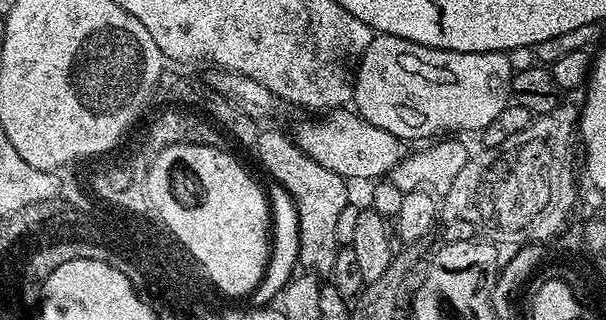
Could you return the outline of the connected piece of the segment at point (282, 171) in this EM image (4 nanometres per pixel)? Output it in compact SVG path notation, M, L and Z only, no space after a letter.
M259 131L256 152L259 162L271 176L269 179L282 186L294 199L300 228L299 265L319 278L329 277L340 249L336 222L340 218L340 210L344 210L348 202L347 181L340 174L332 174L332 170L320 166L320 162L308 158L308 154L304 154L304 150L300 150L287 133L285 136L282 132Z

